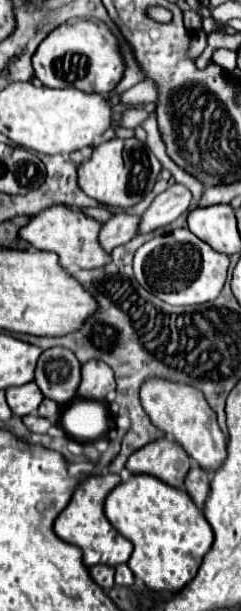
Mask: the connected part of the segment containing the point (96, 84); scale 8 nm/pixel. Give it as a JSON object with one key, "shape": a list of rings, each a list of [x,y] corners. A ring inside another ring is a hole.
{"shape":[[[74,18],[66,24],[58,26],[50,32],[38,46],[32,64],[36,78],[48,86],[48,88],[78,88],[82,92],[98,92],[102,96],[108,96],[116,84],[124,76],[124,58],[120,52],[118,38],[112,34],[112,30],[96,20],[86,18]]]}

